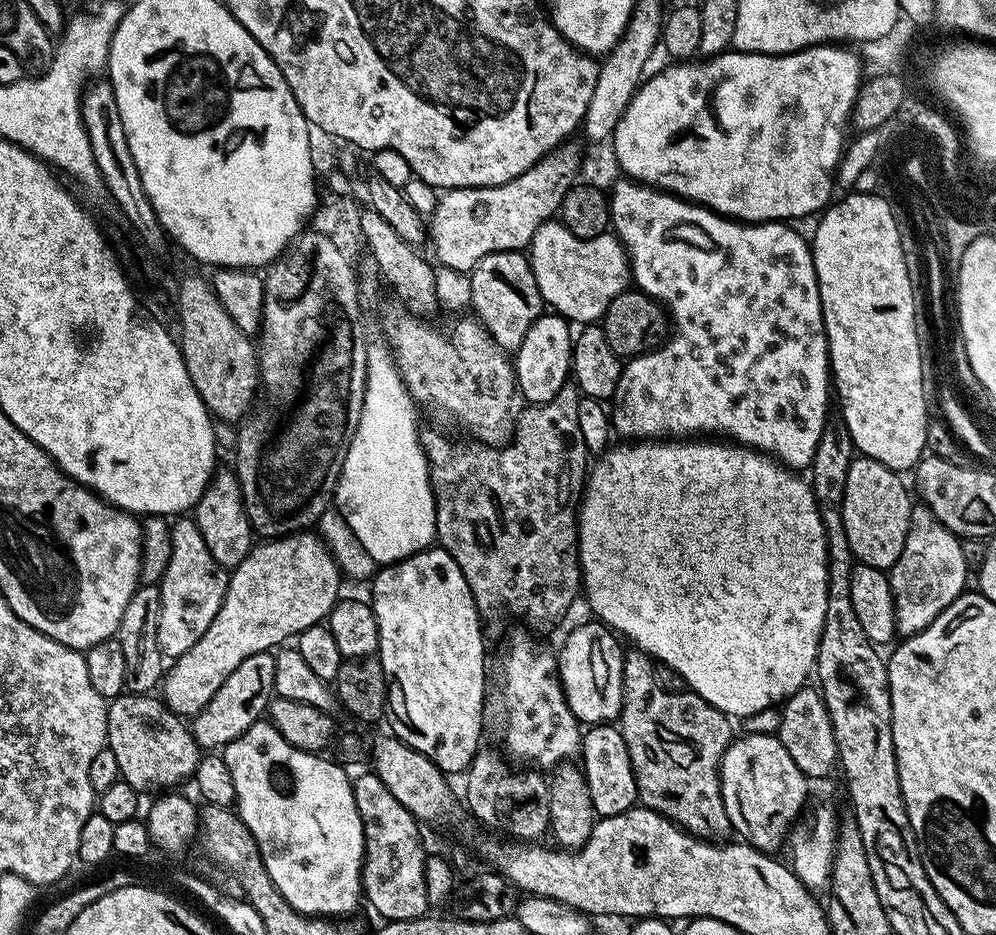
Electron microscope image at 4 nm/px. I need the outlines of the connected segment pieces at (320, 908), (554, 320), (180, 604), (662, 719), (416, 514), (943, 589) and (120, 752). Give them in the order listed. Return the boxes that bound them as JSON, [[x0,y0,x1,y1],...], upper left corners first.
[[222,722,364,918],[514,314,574,405],[158,518,229,657],[618,650,734,841],[334,343,436,566],[888,507,970,638],[107,692,202,794]]

